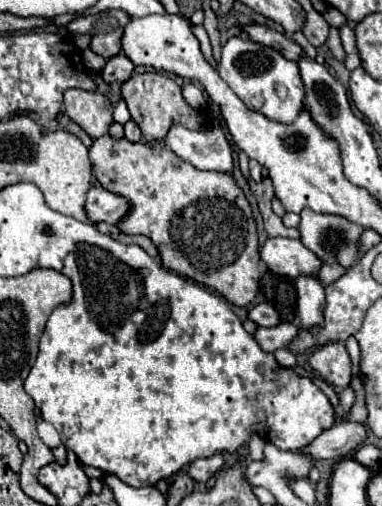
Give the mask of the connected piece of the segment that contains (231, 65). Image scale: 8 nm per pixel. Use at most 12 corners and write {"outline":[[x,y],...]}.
{"outline":[[231,37],[221,79],[263,115],[291,123],[305,87],[295,61]]}

